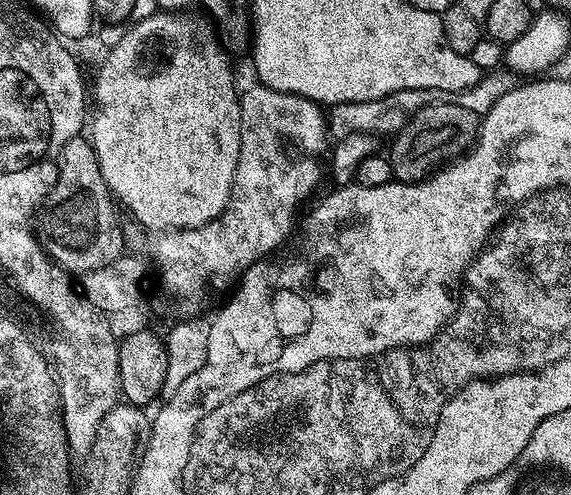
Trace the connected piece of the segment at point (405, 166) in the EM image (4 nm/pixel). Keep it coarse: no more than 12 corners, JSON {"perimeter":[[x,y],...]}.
{"perimeter":[[454,103],[416,110],[389,152],[396,182],[462,157],[481,117]]}

